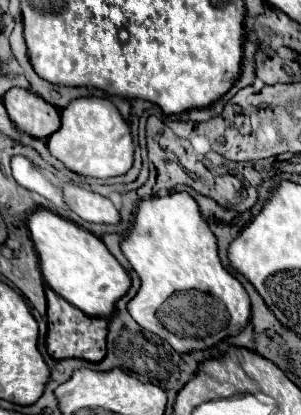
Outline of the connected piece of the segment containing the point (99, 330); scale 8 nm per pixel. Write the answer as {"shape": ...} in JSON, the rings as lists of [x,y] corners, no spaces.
{"shape":[[[45,288],[47,292],[47,352],[51,358],[79,358],[89,362],[99,362],[105,358],[105,338],[107,338],[107,318],[91,318],[83,314],[79,308],[63,300],[59,294],[55,294],[51,288]]]}

